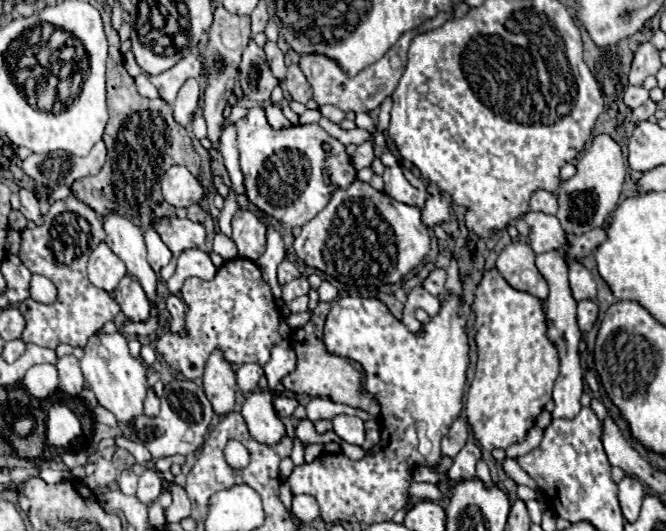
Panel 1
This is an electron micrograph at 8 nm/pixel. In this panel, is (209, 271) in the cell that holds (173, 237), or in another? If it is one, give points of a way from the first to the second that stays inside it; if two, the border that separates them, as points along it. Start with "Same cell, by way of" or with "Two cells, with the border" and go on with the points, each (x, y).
Two cells, with the border (166, 282), (174, 275), (178, 264), (178, 257), (182, 252), (199, 248)

